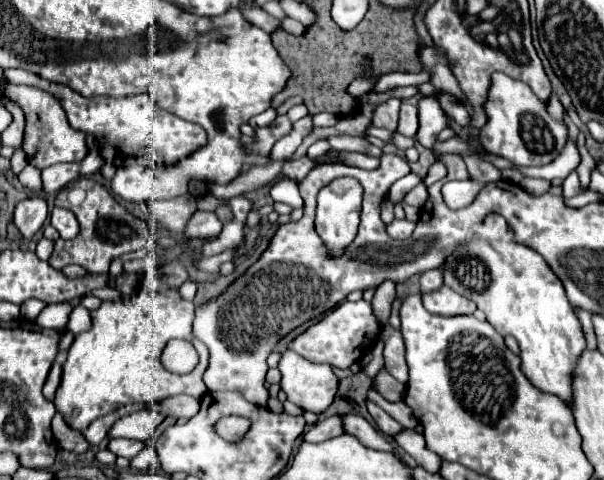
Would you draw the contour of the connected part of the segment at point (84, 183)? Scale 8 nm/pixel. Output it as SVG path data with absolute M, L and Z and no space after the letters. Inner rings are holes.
M81 177L77 181L73 181L71 185L63 187L63 191L59 191L55 197L55 205L75 213L75 217L79 221L79 235L69 241L65 241L65 239L55 241L55 249L49 257L49 265L53 269L63 269L65 265L75 263L93 273L109 273L109 263L115 257L137 251L147 243L147 233L149 233L147 221L129 213L121 203L117 203L117 199L101 183L97 183L93 179ZM71 189L84 191L86 193L85 201L77 206L71 205L69 199L67 201L67 195Z

